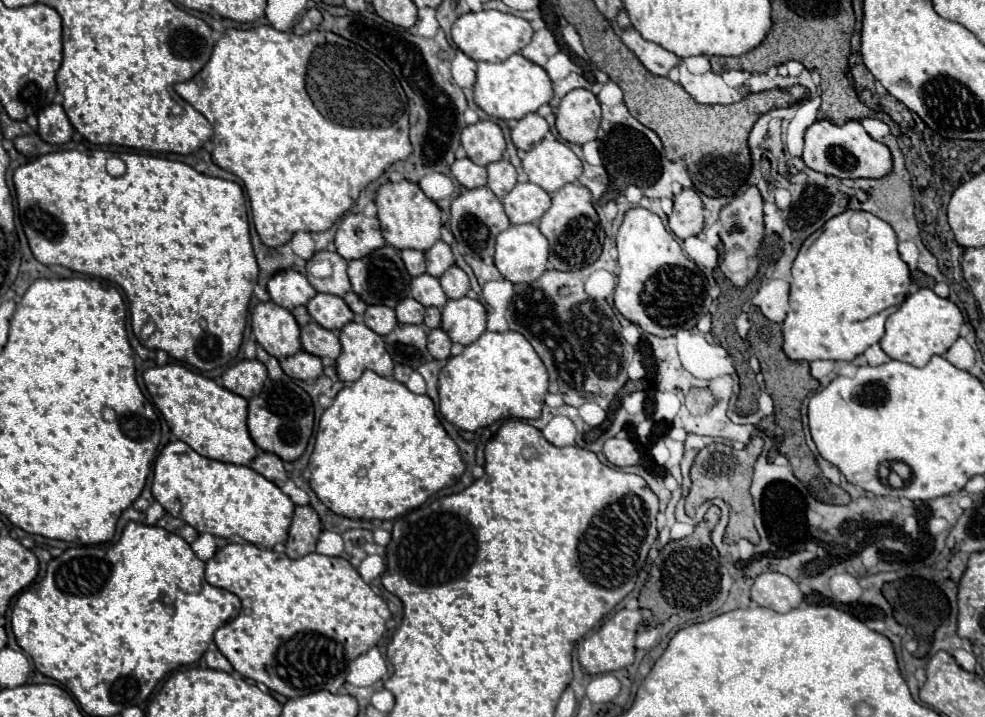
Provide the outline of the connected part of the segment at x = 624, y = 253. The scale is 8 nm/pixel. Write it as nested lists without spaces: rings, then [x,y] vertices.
[[[628,209],[620,231],[618,245],[618,285],[614,293],[616,309],[646,333],[672,337],[680,329],[694,329],[712,305],[706,275],[690,261],[672,235],[664,229],[660,217],[648,209]]]

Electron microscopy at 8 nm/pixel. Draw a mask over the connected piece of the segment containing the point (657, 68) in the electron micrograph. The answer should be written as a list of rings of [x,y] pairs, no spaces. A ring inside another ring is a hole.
[[[634,27],[626,29],[624,33],[620,33],[620,37],[622,37],[624,45],[626,45],[630,51],[634,51],[634,55],[640,59],[640,63],[642,63],[652,75],[668,77],[668,73],[680,63],[680,59],[678,59],[674,53],[662,49],[660,45],[656,45],[656,43],[652,43],[652,41],[642,39],[640,33],[638,33]]]

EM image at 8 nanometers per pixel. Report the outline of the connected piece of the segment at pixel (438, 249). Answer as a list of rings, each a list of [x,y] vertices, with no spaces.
[[[438,241],[424,255],[426,255],[426,273],[430,273],[432,277],[440,277],[450,265],[454,265],[454,255],[444,241]]]

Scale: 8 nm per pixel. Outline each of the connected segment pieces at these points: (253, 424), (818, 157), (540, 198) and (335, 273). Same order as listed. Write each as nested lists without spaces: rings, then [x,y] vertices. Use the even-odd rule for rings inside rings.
[[[266,381],[260,395],[248,401],[248,431],[252,441],[268,453],[276,453],[282,461],[296,461],[310,437],[314,427],[314,407],[310,395],[292,381]]]
[[[816,121],[806,129],[802,161],[824,175],[834,175],[840,179],[880,179],[892,169],[892,157],[884,143],[874,141],[860,121],[848,121],[844,125],[834,125],[830,121]]]
[[[518,183],[502,199],[502,205],[510,223],[534,223],[548,211],[550,195],[534,183]]]
[[[318,251],[314,255],[314,261],[328,261],[332,267],[332,273],[328,277],[314,277],[312,273],[306,273],[310,285],[318,293],[332,293],[332,295],[344,297],[350,291],[350,279],[346,275],[348,261],[342,259],[338,253],[328,253],[328,251]]]

